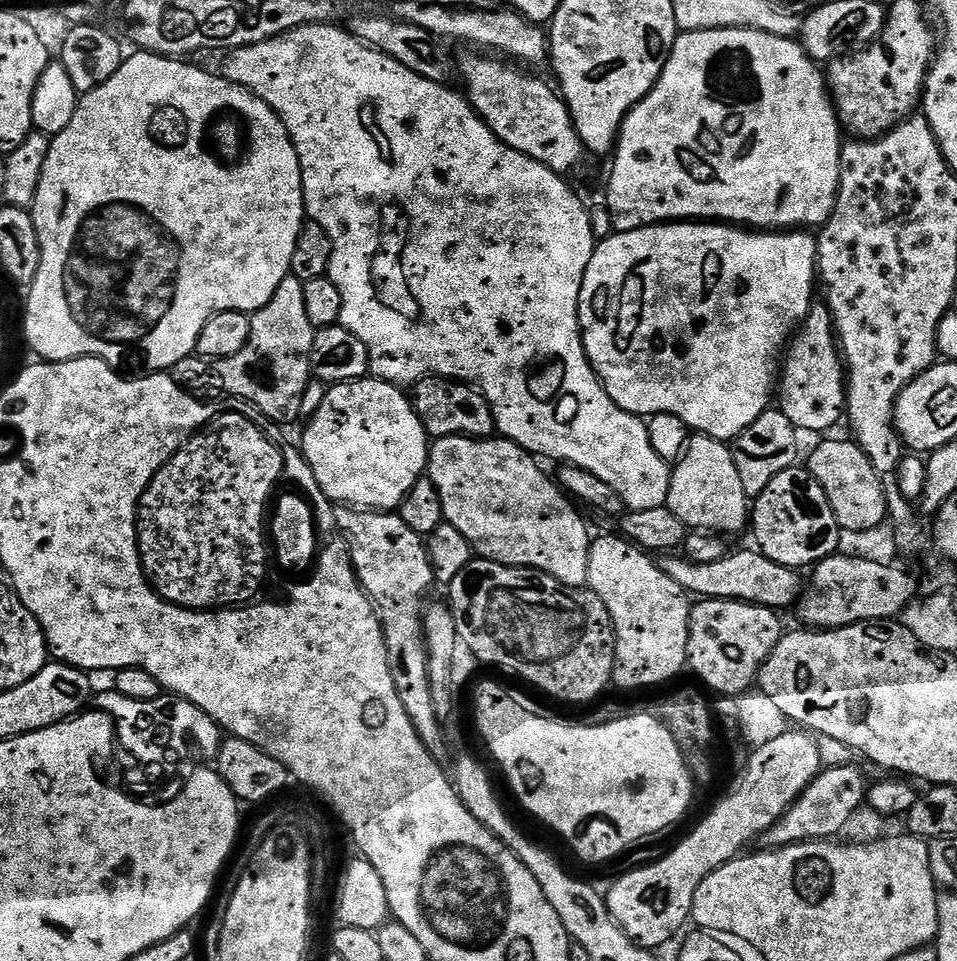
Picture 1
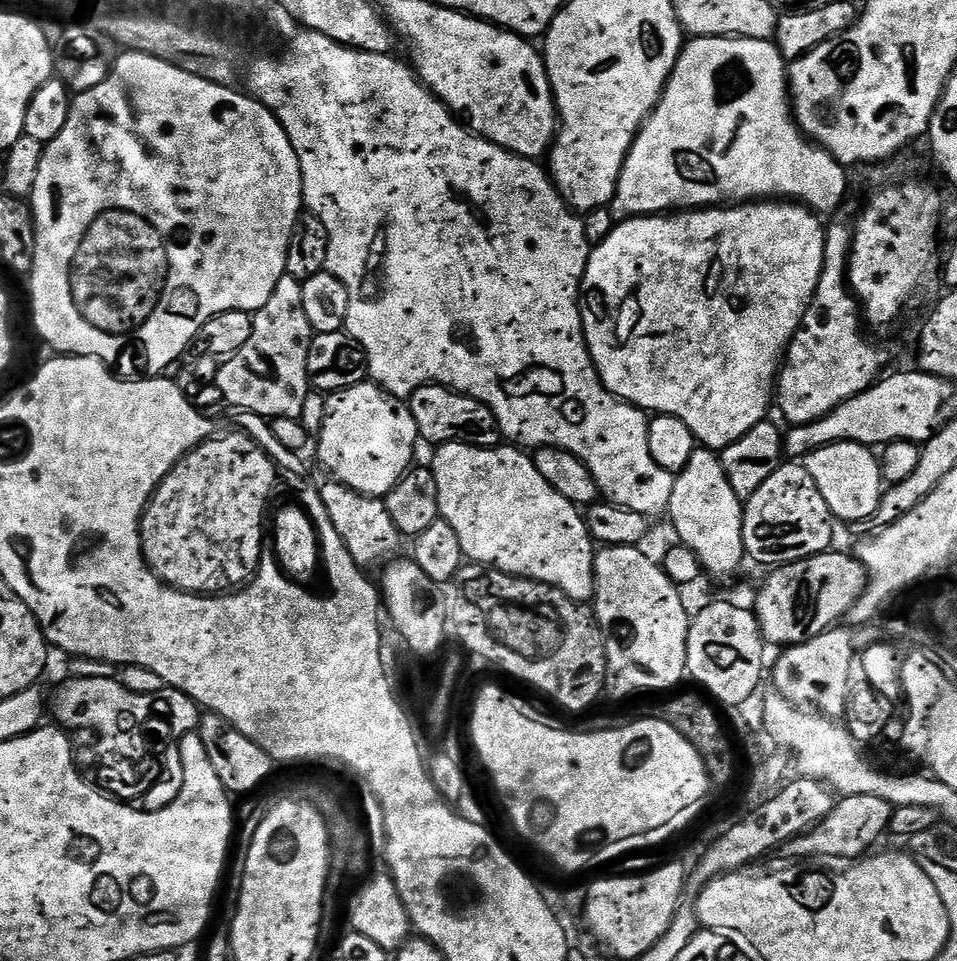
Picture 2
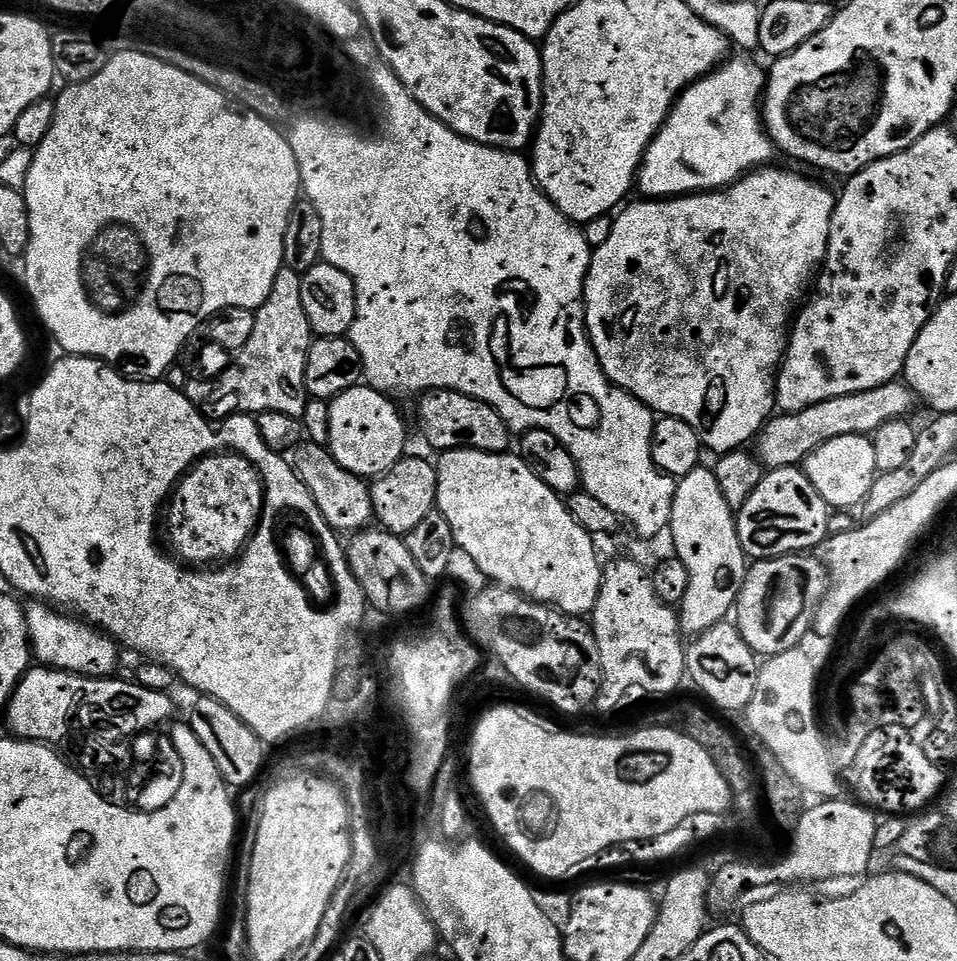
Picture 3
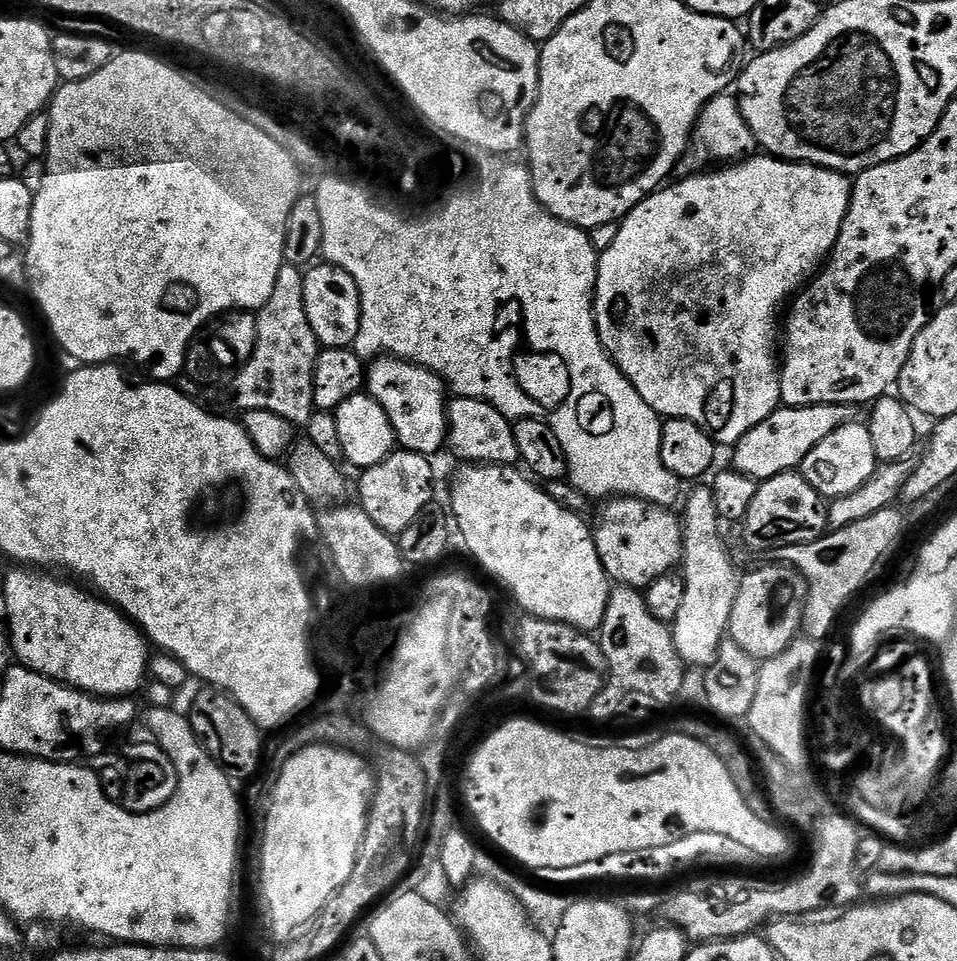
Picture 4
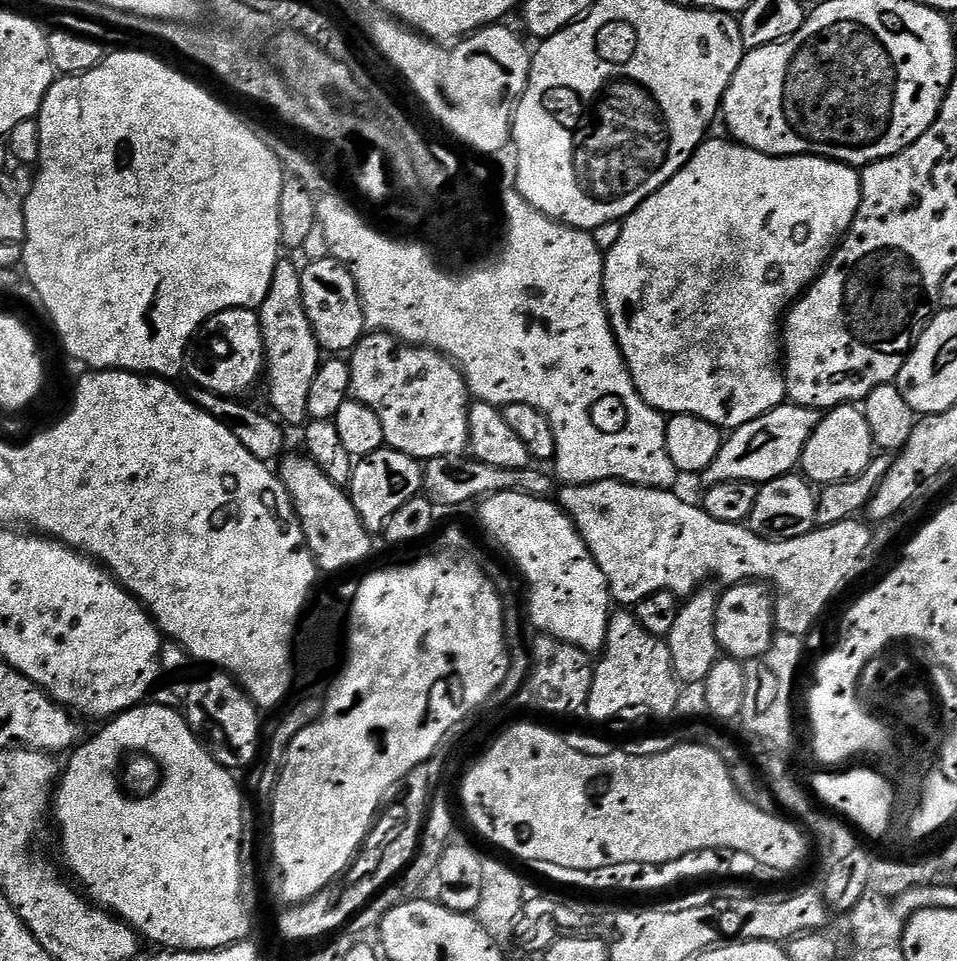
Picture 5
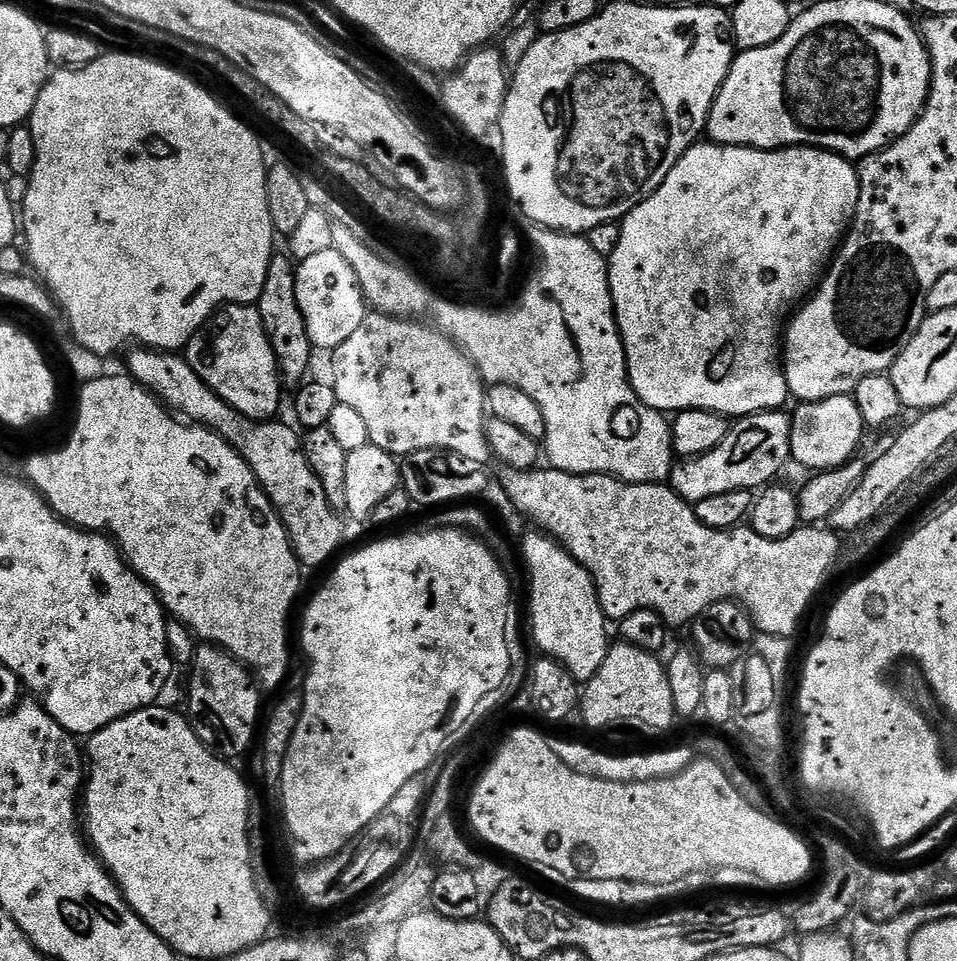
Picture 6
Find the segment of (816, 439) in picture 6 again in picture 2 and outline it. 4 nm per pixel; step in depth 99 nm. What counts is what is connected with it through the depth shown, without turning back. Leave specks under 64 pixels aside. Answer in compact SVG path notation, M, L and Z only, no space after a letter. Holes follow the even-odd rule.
M827 444L808 453L802 460L804 469L814 478L818 494L826 498L826 506L837 521L853 524L859 520L871 520L880 505L882 481L877 453L866 444Z

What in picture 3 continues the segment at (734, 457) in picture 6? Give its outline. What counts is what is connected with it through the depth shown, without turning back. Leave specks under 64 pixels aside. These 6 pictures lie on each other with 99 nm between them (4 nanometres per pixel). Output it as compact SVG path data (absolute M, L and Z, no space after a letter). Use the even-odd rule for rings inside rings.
M893 382L878 386L874 390L846 394L842 398L830 398L801 412L773 415L761 428L758 437L760 463L768 470L803 465L804 459L814 450L818 450L818 446L830 442L830 438L842 438L846 434L868 436L886 422L911 417L915 404L918 404L918 400L912 389L903 382Z

